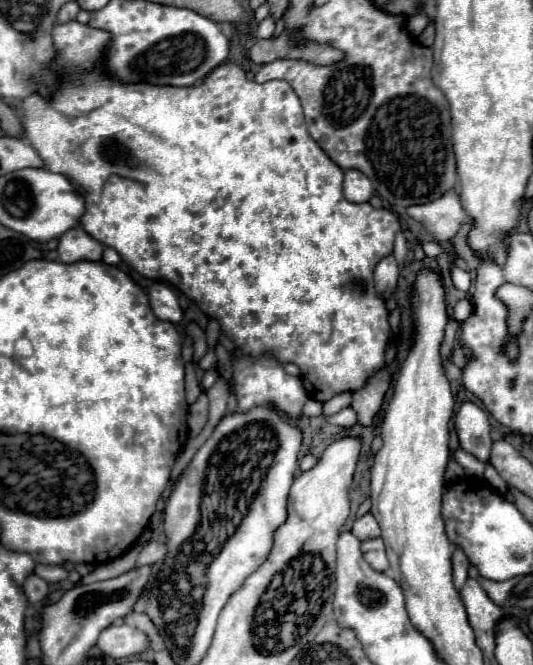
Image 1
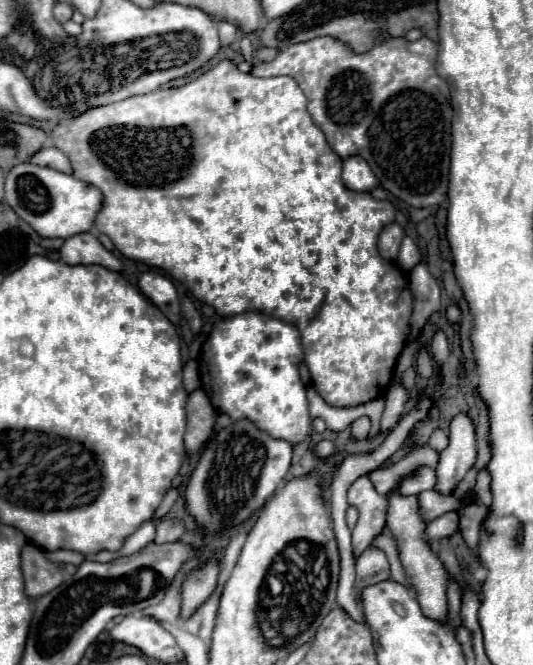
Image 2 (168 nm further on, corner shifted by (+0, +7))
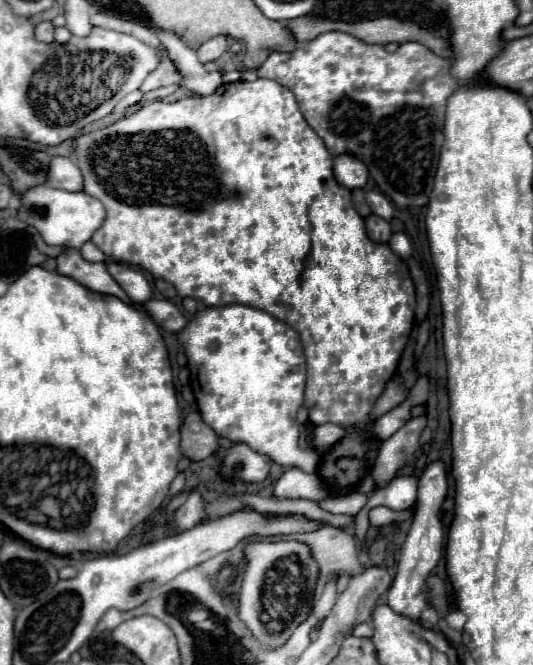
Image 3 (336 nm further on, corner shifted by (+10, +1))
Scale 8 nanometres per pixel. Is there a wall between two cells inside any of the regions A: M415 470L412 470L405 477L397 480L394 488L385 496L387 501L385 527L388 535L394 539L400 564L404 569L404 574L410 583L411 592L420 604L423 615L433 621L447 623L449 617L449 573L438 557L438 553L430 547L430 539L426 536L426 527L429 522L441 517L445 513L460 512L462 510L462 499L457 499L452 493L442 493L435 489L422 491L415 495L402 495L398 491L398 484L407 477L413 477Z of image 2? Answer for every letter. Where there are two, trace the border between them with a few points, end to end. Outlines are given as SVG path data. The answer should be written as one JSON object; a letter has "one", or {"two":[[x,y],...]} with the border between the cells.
{"A":{"two":[[419,494],[419,511],[429,521]]}}

